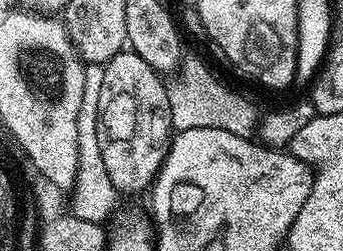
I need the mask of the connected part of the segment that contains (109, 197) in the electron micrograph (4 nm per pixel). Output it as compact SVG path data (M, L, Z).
M86 64L83 75L83 104L79 106L79 167L75 175L75 183L71 190L73 196L72 216L87 219L100 225L114 216L113 208L117 205L119 194L111 183L111 175L107 175L107 167L103 164L103 155L99 151L99 91L103 91L104 64Z

